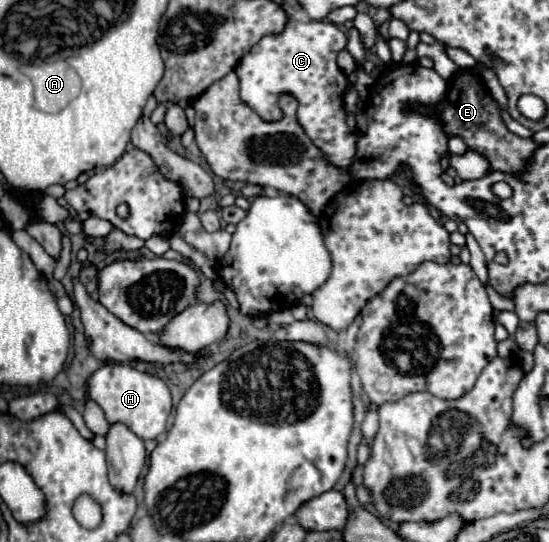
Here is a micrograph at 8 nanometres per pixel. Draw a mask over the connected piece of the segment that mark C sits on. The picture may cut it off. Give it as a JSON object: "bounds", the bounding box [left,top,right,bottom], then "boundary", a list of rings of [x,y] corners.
{"bounds":[236,20,356,166],"boundary":[[[288,20],[282,34],[264,36],[236,66],[240,82],[240,98],[258,114],[262,120],[276,122],[282,118],[278,100],[272,100],[272,90],[282,90],[298,100],[298,122],[310,140],[324,152],[334,166],[350,166],[356,154],[356,134],[346,122],[344,92],[348,88],[348,76],[338,68],[336,56],[346,48],[346,34],[328,20],[314,20],[300,24]]]}

